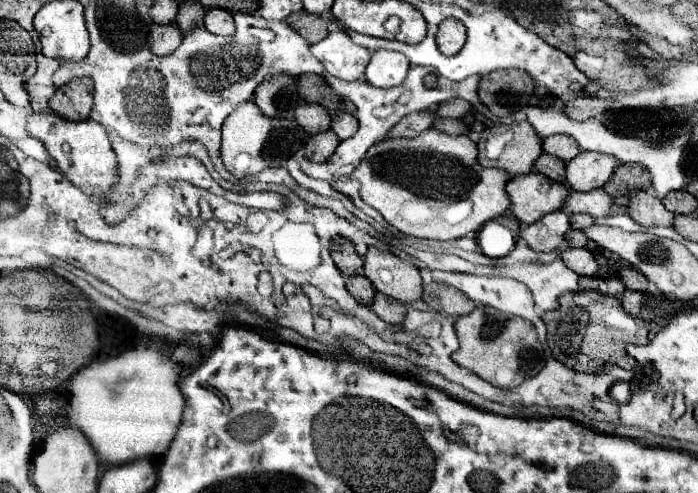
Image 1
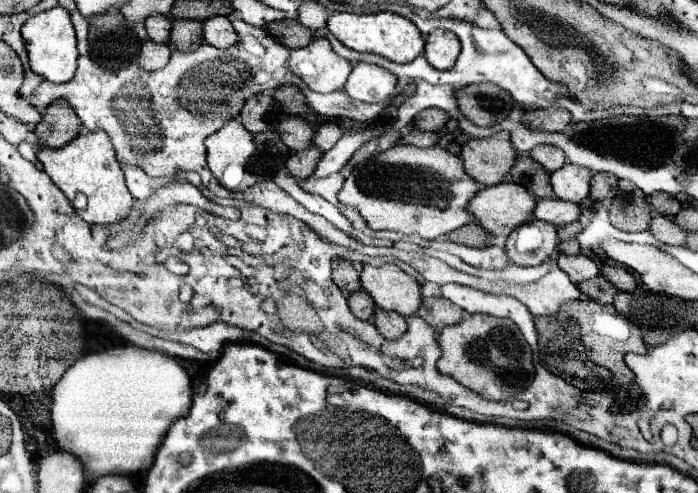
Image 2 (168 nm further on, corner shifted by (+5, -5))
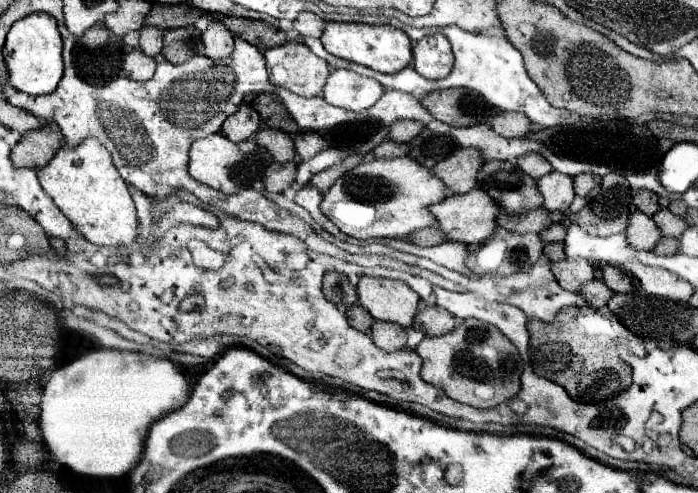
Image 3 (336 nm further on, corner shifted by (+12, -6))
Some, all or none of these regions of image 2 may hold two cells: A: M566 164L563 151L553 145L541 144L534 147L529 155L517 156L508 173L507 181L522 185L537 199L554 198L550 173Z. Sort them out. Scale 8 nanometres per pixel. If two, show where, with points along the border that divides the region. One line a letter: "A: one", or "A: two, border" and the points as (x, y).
A: two, border (528, 155), (539, 163), (549, 173)

